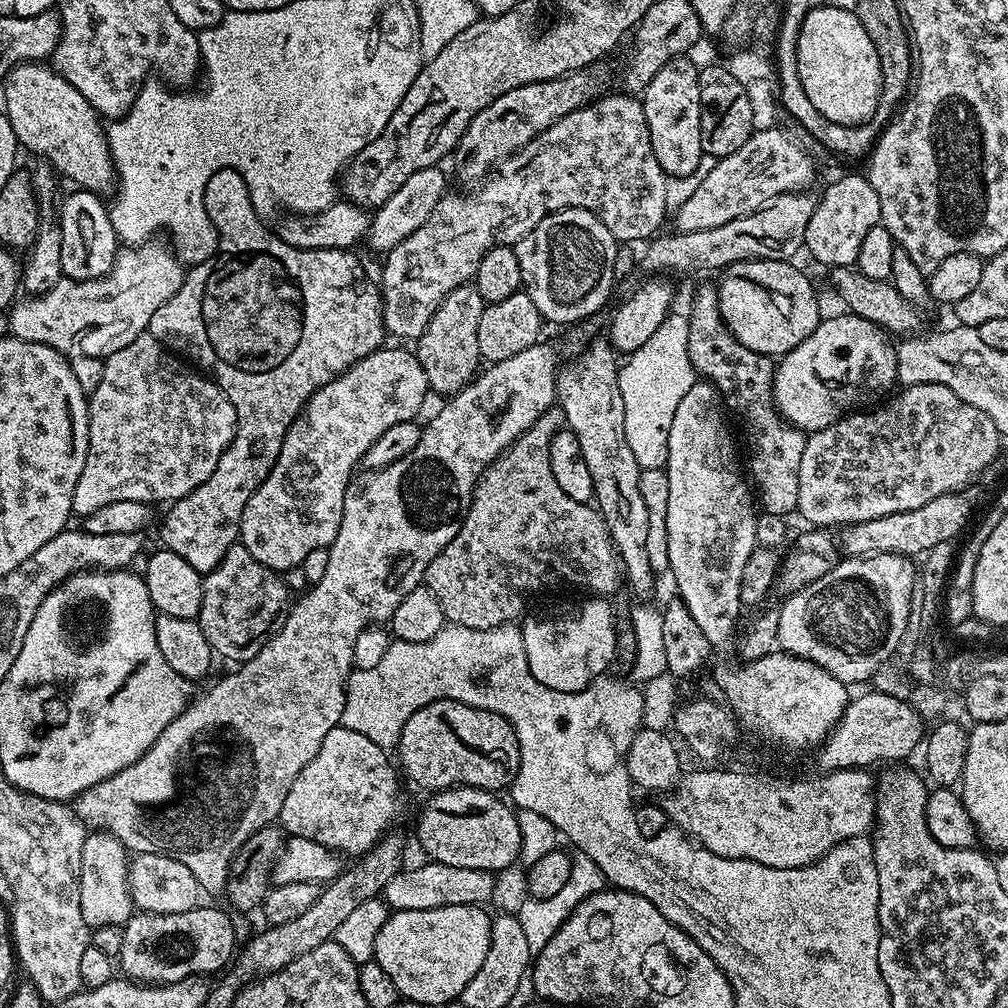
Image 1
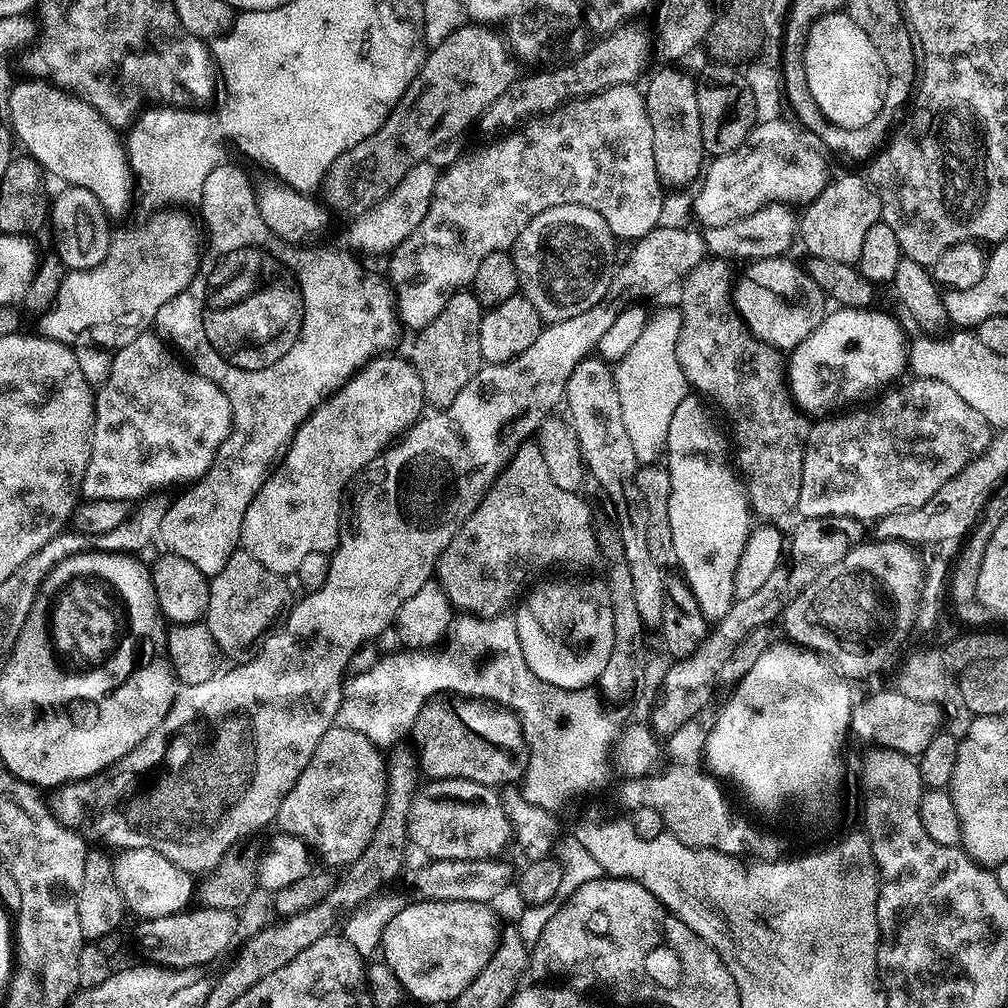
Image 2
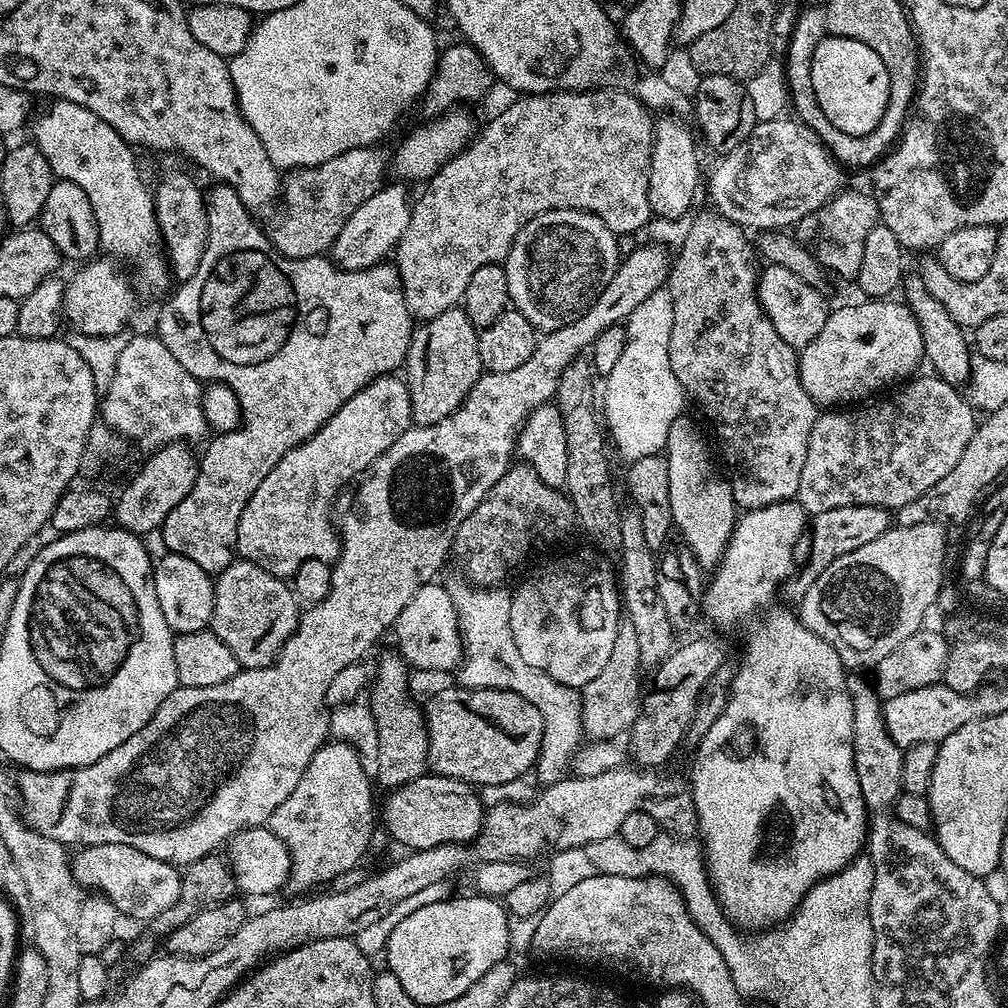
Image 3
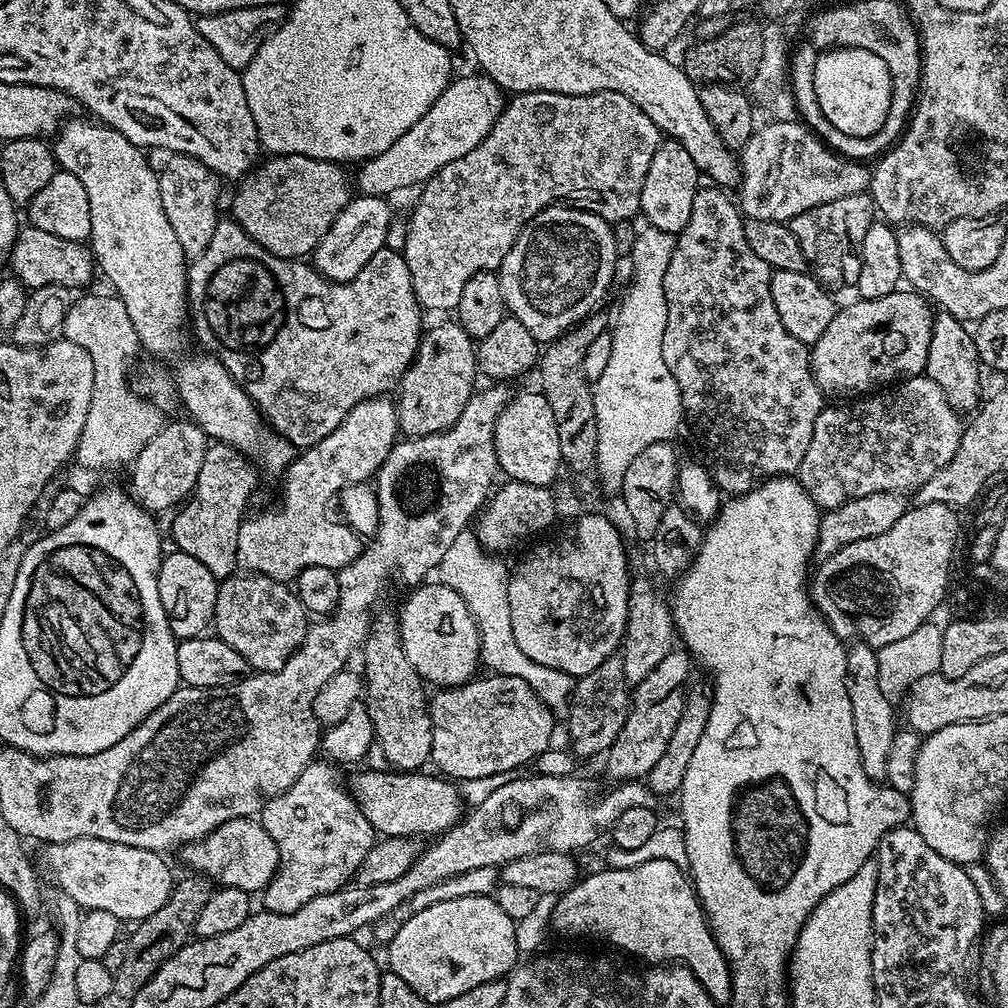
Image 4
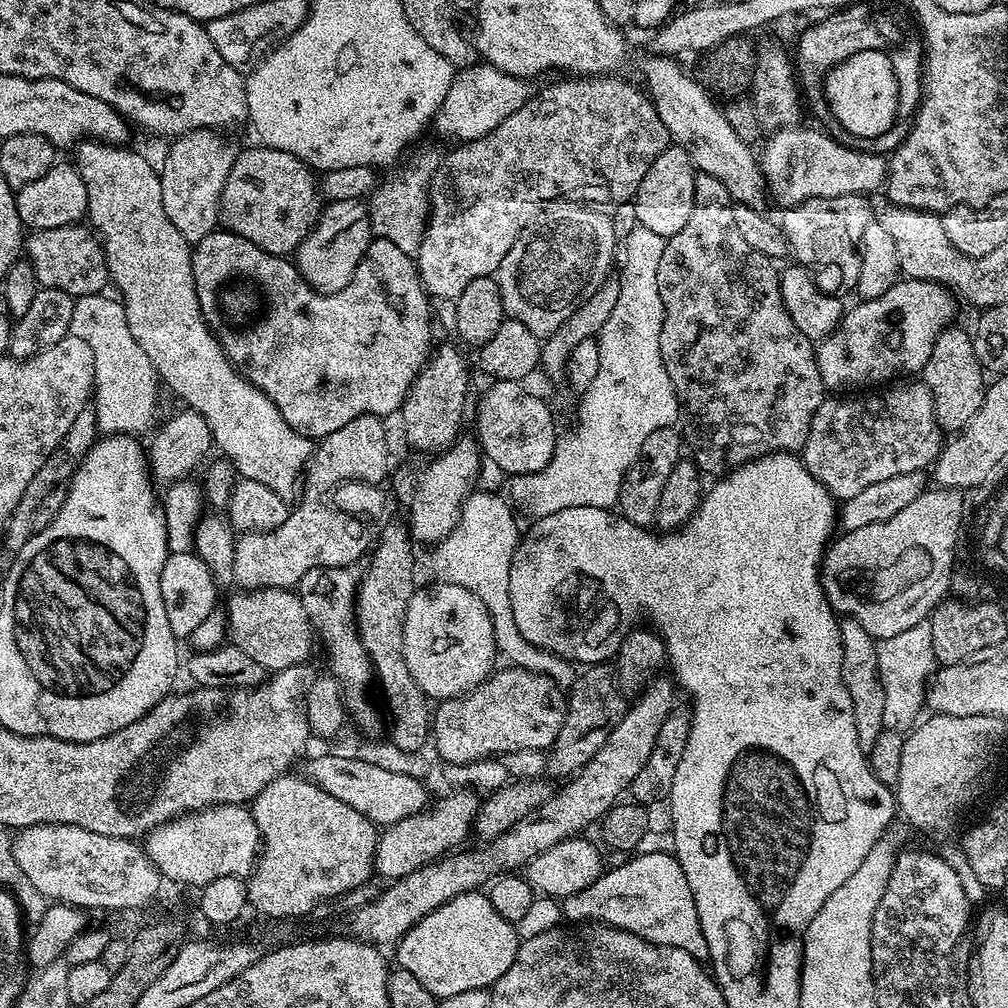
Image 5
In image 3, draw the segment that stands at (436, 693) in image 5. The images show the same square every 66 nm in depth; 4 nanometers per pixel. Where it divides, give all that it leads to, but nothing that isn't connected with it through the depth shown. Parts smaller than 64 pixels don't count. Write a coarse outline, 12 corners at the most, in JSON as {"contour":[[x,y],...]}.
{"contour":[[443,583],[423,584],[394,625],[413,669],[448,672],[464,655]]}

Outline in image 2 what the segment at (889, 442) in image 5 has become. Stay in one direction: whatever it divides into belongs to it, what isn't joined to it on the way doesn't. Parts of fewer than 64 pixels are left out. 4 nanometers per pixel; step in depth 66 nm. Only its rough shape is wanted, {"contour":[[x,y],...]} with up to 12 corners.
{"contour":[[917,377],[817,419],[801,517],[920,508],[994,432]]}

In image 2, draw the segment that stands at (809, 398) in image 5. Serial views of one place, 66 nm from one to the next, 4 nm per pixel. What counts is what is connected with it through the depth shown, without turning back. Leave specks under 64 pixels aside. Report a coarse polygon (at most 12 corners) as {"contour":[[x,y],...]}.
{"contour":[[705,258],[679,285],[678,366],[728,419],[751,511],[796,512],[810,420],[781,349]]}

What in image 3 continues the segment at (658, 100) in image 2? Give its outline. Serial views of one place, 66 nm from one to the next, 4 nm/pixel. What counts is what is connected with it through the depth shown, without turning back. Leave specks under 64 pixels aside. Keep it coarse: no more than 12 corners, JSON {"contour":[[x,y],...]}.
{"contour":[[679,115],[655,121],[648,171],[653,217],[693,211],[700,152]]}

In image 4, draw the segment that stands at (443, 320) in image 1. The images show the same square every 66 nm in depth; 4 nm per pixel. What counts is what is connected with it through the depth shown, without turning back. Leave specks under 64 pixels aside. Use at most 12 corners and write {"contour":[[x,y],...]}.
{"contour":[[460,323],[421,335],[395,397],[405,437],[448,431],[477,387]]}

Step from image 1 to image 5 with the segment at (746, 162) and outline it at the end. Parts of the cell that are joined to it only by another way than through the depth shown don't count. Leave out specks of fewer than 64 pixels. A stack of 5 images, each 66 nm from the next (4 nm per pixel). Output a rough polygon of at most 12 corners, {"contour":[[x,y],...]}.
{"contour":[[773,131],[758,156],[780,210],[873,194],[888,160],[827,131]]}

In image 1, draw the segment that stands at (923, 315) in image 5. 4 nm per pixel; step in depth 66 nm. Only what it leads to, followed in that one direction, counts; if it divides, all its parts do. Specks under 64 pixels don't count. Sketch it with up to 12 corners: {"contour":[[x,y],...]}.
{"contour":[[853,314],[776,364],[772,399],[805,434],[896,380],[889,333]]}

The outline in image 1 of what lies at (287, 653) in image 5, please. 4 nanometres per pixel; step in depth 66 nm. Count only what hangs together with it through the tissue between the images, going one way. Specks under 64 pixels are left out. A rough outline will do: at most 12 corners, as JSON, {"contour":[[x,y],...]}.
{"contour":[[237,542],[204,576],[217,657],[252,660],[290,607],[281,573]]}

